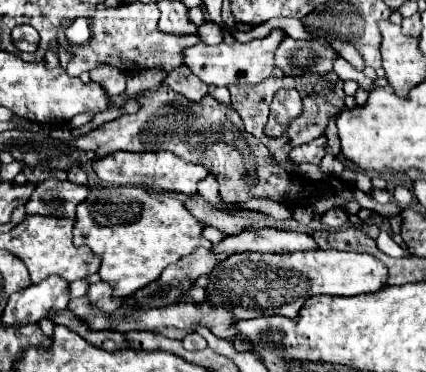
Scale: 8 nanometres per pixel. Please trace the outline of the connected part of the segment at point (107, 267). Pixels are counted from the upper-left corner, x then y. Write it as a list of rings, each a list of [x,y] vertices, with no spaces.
[[[101,187],[91,191],[91,201],[77,205],[73,243],[87,245],[99,259],[101,281],[113,287],[113,297],[125,297],[155,281],[161,271],[197,247],[211,247],[201,237],[203,225],[185,209],[183,201],[143,187]]]

